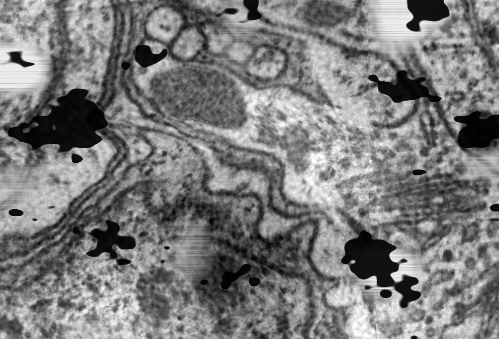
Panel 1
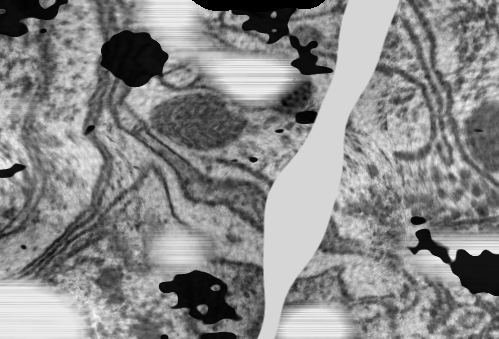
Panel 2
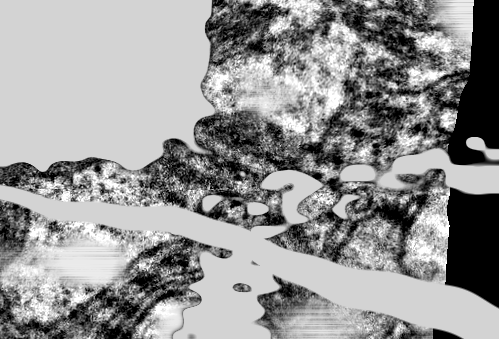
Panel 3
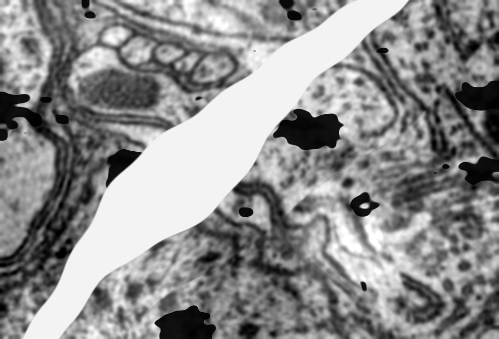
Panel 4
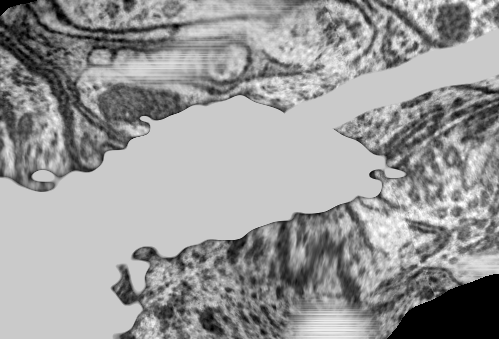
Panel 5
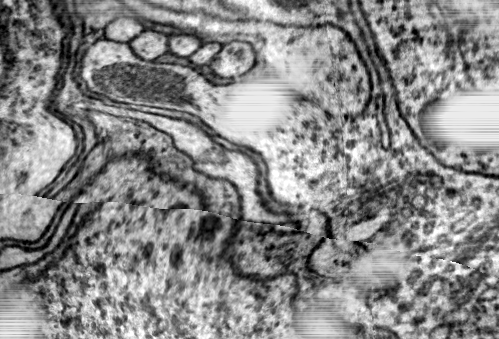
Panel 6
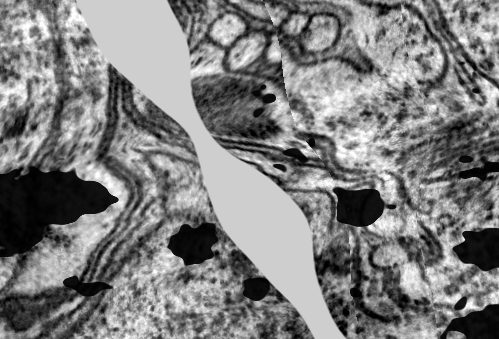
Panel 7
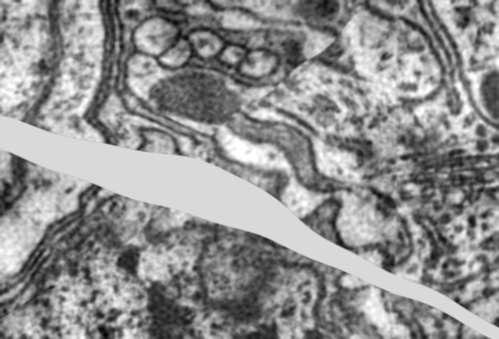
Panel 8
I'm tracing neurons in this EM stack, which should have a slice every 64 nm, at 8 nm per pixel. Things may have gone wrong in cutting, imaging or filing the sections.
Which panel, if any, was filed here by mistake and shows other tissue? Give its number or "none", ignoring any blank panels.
3

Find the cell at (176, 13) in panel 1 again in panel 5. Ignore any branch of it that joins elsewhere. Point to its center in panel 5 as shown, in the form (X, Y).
(101, 57)

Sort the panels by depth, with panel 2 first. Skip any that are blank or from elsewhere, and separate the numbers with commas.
2, 8, 1, 7, 6, 4, 5

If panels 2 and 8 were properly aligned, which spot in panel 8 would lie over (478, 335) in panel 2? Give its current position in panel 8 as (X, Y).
(466, 284)

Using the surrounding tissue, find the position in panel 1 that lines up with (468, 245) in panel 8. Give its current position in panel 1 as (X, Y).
(444, 272)

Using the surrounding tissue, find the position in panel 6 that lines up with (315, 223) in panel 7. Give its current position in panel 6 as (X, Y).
(242, 236)

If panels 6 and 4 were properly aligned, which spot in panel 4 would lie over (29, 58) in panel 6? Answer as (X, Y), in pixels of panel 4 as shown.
(25, 69)

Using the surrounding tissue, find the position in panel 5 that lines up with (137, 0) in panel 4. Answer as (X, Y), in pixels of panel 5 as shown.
(106, 20)

